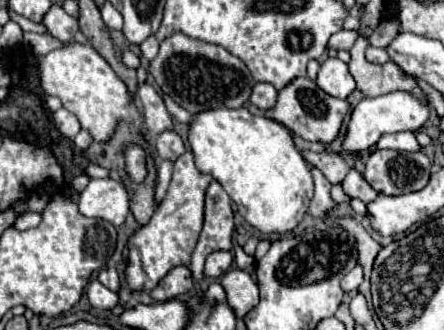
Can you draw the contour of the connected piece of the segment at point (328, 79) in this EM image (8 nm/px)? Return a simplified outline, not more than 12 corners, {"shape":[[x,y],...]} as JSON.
{"shape":[[329,57],[317,85],[333,97],[347,99],[355,79],[347,63]]}

